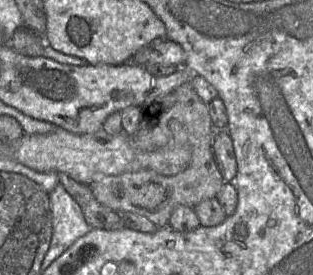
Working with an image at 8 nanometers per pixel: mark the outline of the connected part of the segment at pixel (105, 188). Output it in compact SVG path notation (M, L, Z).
M187 82L187 83L182 84L174 92L176 95L175 104L171 108L169 108L168 110L164 110L160 115L157 116L158 117L157 119L159 119L159 122L161 122L162 120L168 121L168 126L169 126L169 122L171 120L177 120L185 126L187 133L188 133L188 140L189 140L189 143L190 143L191 149L192 149L191 161L188 164L188 166L180 173L178 173L176 175L172 175L172 176L164 176L164 175L158 174L152 170L143 170L143 171L137 171L137 172L127 172L127 173L123 173L123 174L117 175L117 176L100 177L99 180L93 181L89 185L94 197L101 204L109 207L110 209L114 210L117 213L132 212L132 213L144 216L147 219L149 219L151 222L153 222L158 228L163 228L163 227L168 226L171 214L176 206L184 205L184 206L194 208L197 204L199 204L203 200L217 197L218 193L220 192L221 188L223 187L223 185L225 183L225 179L222 175L222 172L220 170L218 162L217 162L217 160L214 156L214 153L213 153L213 138L214 138L216 130L215 130L212 120L211 120L208 104L204 103L201 100L201 98L198 96L198 94L194 90L191 82Z

